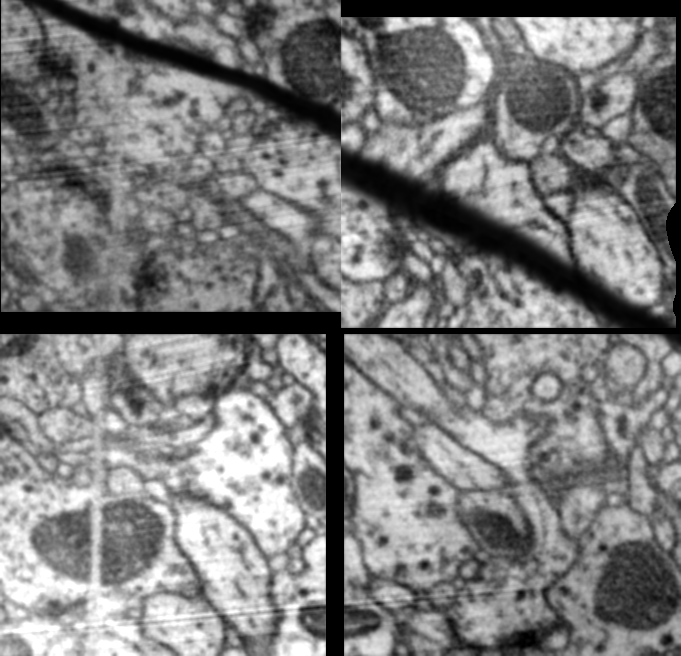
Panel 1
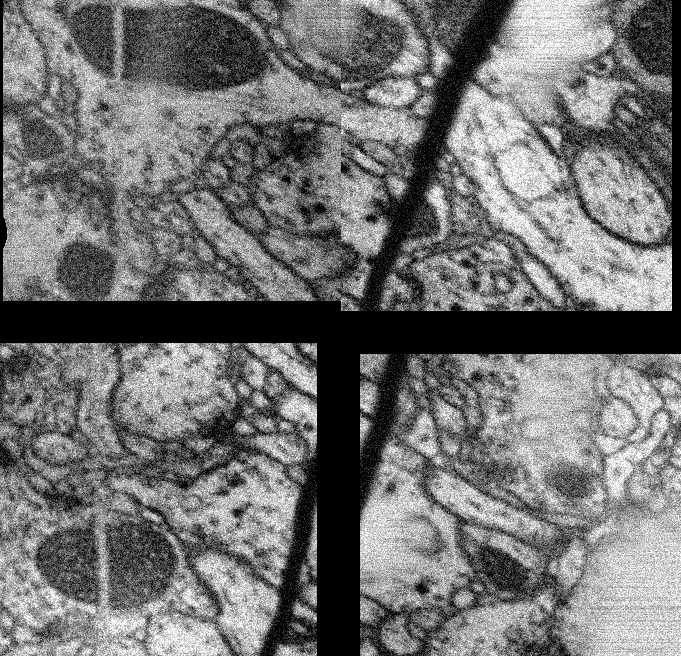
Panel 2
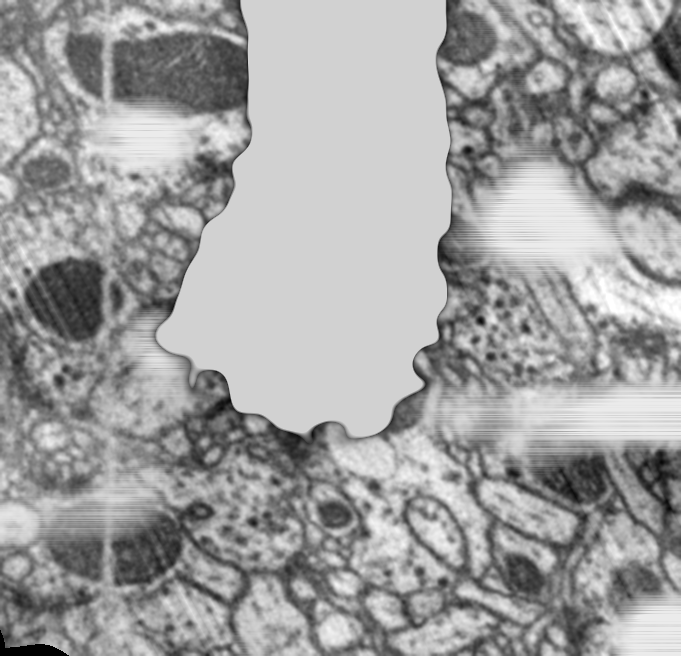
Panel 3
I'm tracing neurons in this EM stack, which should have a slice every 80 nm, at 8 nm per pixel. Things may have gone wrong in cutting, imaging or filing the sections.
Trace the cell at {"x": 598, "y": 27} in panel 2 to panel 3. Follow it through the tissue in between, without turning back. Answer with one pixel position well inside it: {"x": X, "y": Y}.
{"x": 618, "y": 80}

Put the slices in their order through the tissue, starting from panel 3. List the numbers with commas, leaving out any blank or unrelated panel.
3, 2, 1

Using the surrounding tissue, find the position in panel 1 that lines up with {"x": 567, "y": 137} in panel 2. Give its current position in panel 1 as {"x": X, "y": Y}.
{"x": 574, "y": 210}

